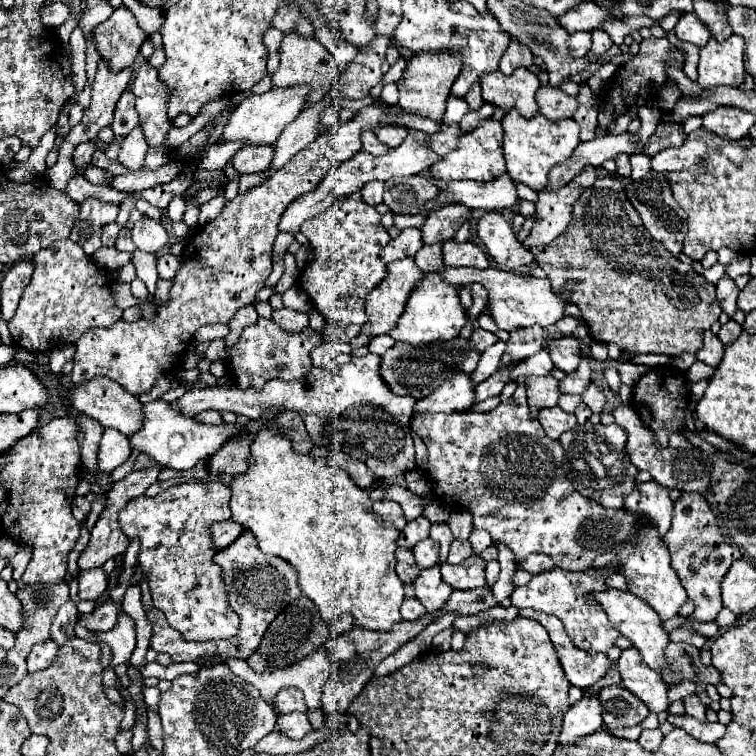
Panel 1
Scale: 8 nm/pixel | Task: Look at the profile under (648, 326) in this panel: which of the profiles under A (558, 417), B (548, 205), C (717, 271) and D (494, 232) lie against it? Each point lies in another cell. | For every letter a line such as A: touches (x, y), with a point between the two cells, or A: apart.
A: apart
B: touches (571, 216)
C: touches (707, 279)
D: touches (532, 254)

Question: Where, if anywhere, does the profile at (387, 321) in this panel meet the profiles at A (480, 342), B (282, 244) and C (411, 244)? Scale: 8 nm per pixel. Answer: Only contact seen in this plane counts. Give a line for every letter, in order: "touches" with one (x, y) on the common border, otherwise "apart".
A: apart
B: apart
C: touches (400, 258)

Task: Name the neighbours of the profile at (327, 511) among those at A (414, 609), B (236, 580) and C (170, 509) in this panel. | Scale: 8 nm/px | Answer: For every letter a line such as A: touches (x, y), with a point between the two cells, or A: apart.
A: touches (400, 609)
B: touches (277, 557)
C: touches (229, 502)

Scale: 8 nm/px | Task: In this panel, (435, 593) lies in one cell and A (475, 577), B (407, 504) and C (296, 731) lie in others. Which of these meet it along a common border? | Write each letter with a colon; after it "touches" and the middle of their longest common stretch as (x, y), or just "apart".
A: touches (442, 579)
B: apart
C: apart

